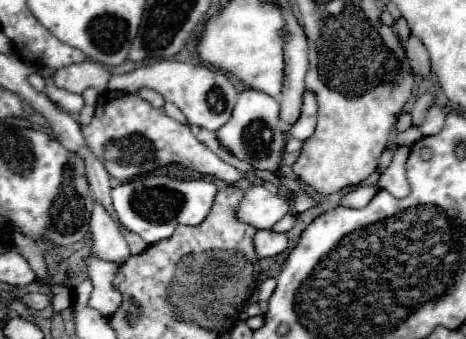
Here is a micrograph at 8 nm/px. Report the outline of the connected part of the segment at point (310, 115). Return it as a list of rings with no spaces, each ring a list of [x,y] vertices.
[[[306,91],[304,97],[302,97],[300,117],[298,117],[298,121],[290,127],[292,137],[296,137],[296,139],[300,139],[300,141],[306,141],[306,139],[314,133],[314,129],[316,129],[316,107],[318,107],[318,105],[316,105],[314,93]]]

